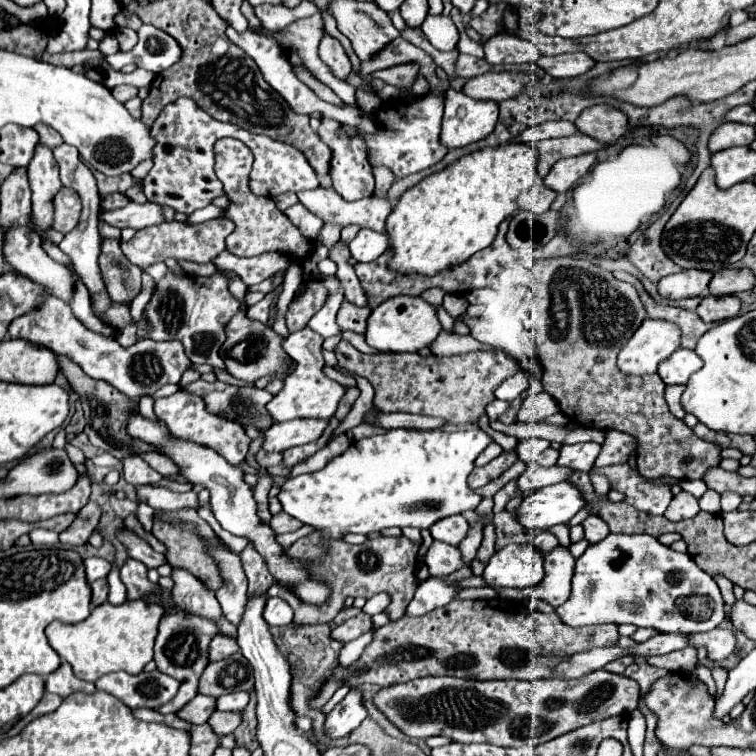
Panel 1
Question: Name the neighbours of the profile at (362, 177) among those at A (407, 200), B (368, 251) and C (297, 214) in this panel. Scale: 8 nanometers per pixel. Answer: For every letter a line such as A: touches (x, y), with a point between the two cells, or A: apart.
A: apart
B: apart
C: apart

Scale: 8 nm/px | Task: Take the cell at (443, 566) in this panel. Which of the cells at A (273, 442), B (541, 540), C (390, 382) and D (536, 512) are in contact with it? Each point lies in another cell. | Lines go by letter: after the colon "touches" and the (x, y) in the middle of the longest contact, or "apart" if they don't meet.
A: apart
B: apart
C: apart
D: apart

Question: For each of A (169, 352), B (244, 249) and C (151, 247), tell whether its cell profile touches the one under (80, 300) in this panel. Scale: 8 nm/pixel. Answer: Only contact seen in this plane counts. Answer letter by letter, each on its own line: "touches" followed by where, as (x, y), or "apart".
A: touches (85, 325)
B: apart
C: apart

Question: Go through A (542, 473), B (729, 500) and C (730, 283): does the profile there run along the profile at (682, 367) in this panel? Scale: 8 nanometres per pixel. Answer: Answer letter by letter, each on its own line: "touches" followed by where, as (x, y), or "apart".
A: apart
B: apart
C: apart

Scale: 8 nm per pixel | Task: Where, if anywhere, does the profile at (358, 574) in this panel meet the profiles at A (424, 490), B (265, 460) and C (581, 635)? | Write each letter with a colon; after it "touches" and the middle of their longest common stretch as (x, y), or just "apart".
A: touches (323, 536)
B: apart
C: touches (396, 620)

